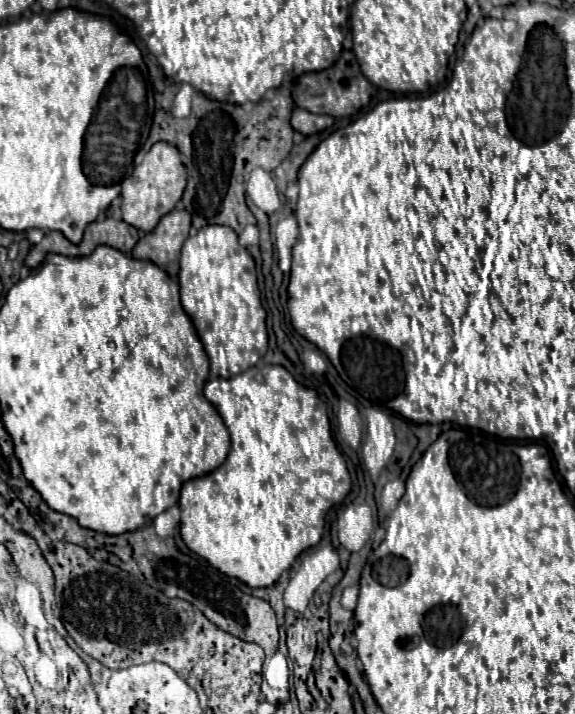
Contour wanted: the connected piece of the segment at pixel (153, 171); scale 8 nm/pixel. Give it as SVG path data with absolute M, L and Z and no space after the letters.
M164 141L154 143L152 149L146 153L144 161L132 171L130 177L124 179L122 205L120 205L122 219L144 233L152 231L160 221L160 217L170 213L182 199L184 187L186 187L186 169L180 161L178 149Z

